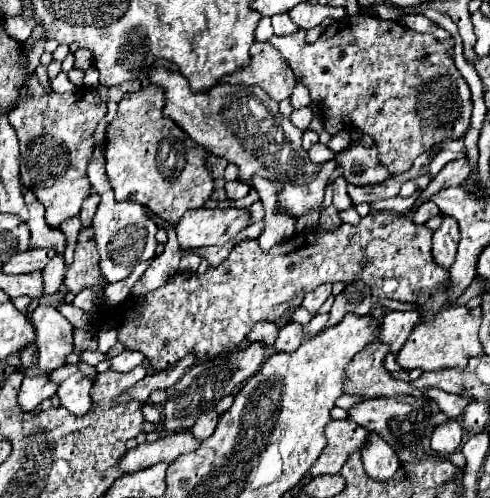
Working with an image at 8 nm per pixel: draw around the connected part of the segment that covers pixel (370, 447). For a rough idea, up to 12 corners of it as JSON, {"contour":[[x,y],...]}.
{"contour":[[376,432],[362,446],[368,476],[380,482],[400,468],[396,450]]}

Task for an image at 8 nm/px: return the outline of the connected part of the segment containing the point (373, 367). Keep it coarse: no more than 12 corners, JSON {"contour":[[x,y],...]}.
{"contour":[[376,340],[346,368],[344,392],[362,398],[424,396],[384,368]]}

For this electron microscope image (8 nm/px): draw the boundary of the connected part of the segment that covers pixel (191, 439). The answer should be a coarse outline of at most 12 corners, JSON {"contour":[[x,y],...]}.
{"contour":[[176,432],[144,442],[120,460],[128,474],[172,462],[202,440]]}

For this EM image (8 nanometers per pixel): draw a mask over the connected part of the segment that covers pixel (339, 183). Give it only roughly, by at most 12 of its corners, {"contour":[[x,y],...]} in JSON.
{"contour":[[342,176],[334,180],[334,206],[336,210],[350,208],[352,202],[346,192]]}

